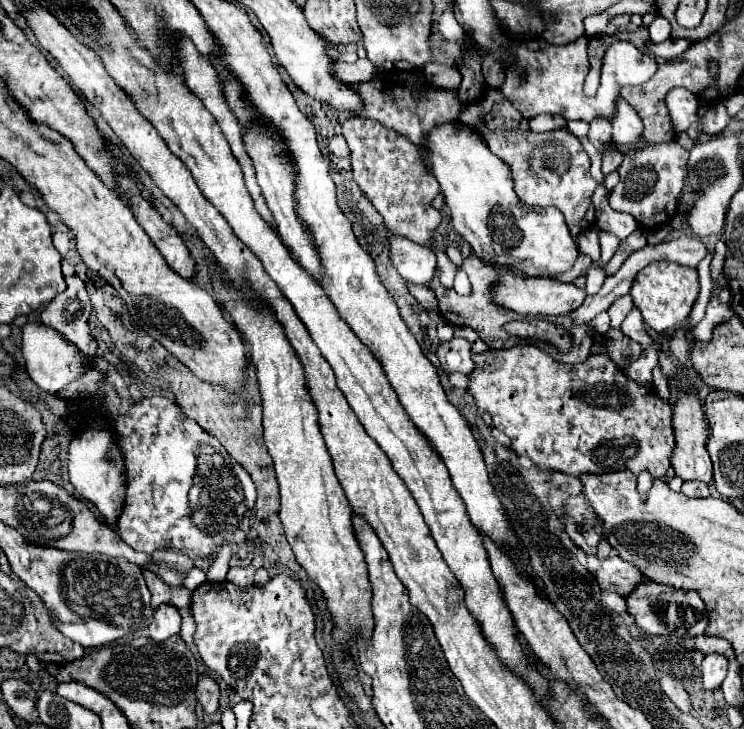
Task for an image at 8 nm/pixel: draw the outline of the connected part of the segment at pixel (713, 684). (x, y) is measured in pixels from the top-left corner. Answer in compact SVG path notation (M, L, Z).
M710 654L702 660L702 686L704 690L720 688L722 680L726 678L728 660L722 658L722 654Z

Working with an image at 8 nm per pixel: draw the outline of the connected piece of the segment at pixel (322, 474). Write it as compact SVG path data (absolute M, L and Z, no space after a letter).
M210 266L208 270L210 270L208 282L212 284L216 296L224 302L238 330L246 336L246 340L252 346L250 354L258 370L258 382L260 382L260 394L264 406L264 444L274 460L276 478L280 484L280 520L284 524L286 540L290 542L298 564L322 588L328 608L334 616L334 622L338 624L334 632L334 640L348 650L348 640L354 638L354 630L358 630L362 638L370 638L370 582L366 578L366 562L362 558L362 550L358 546L358 540L354 538L352 508L346 502L346 494L334 474L332 458L326 450L326 444L322 442L322 434L318 430L318 414L314 414L314 404L310 402L310 398L306 398L306 386L302 386L302 366L298 366L298 358L294 358L294 352L290 350L290 342L286 342L286 336L282 334L282 326L278 326L278 322L274 322L270 314L258 314L256 310L250 310L244 304L246 298L238 298L238 294L230 290L230 282L222 278L222 270L218 270L216 266Z

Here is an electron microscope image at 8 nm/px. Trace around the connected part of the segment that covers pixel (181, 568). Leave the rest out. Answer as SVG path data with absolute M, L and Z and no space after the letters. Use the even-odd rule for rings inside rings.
M156 550L152 554L152 560L154 562L146 568L170 586L184 586L184 576L194 568L192 558L176 550Z

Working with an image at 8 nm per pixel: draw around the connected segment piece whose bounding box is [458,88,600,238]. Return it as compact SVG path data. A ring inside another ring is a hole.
M488 88L480 102L466 106L458 120L466 122L466 126L478 128L488 148L510 166L514 190L526 206L558 208L564 214L568 230L574 238L594 224L594 206L590 196L600 182L590 176L590 158L574 134L568 130L534 134L528 128L528 120L520 118L518 110L514 110L514 106L496 88Z

